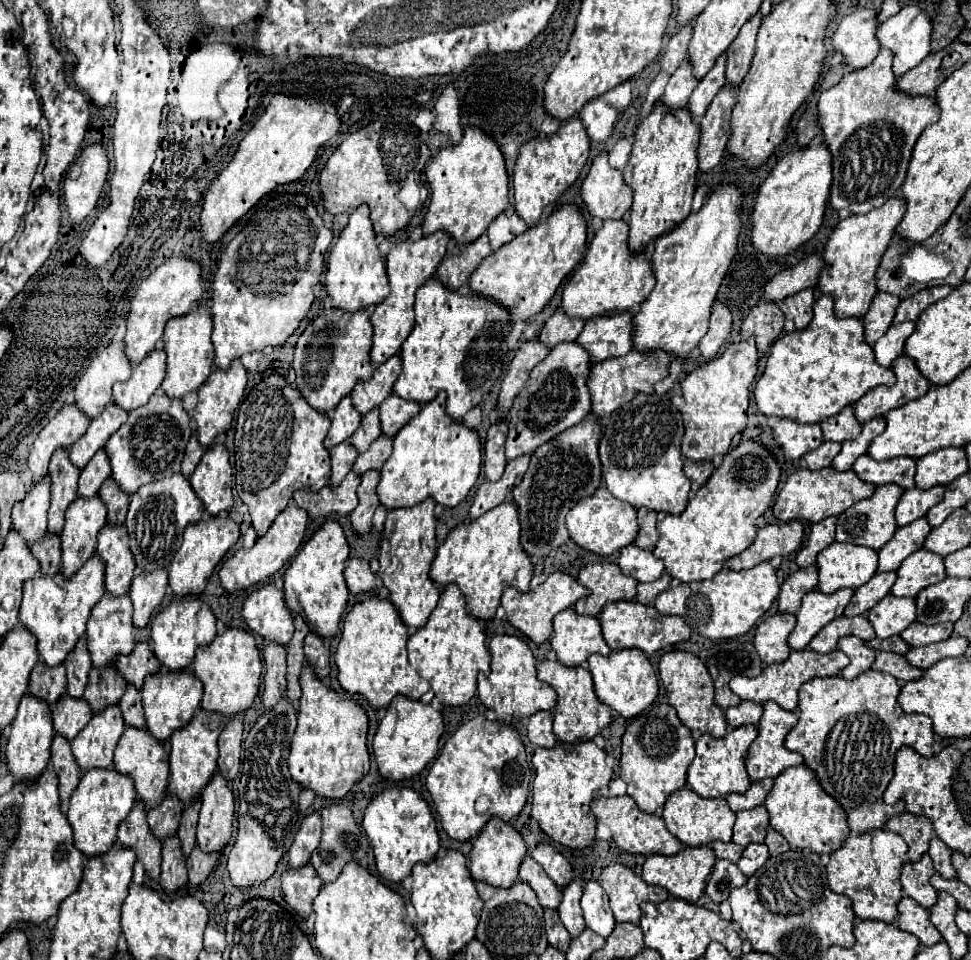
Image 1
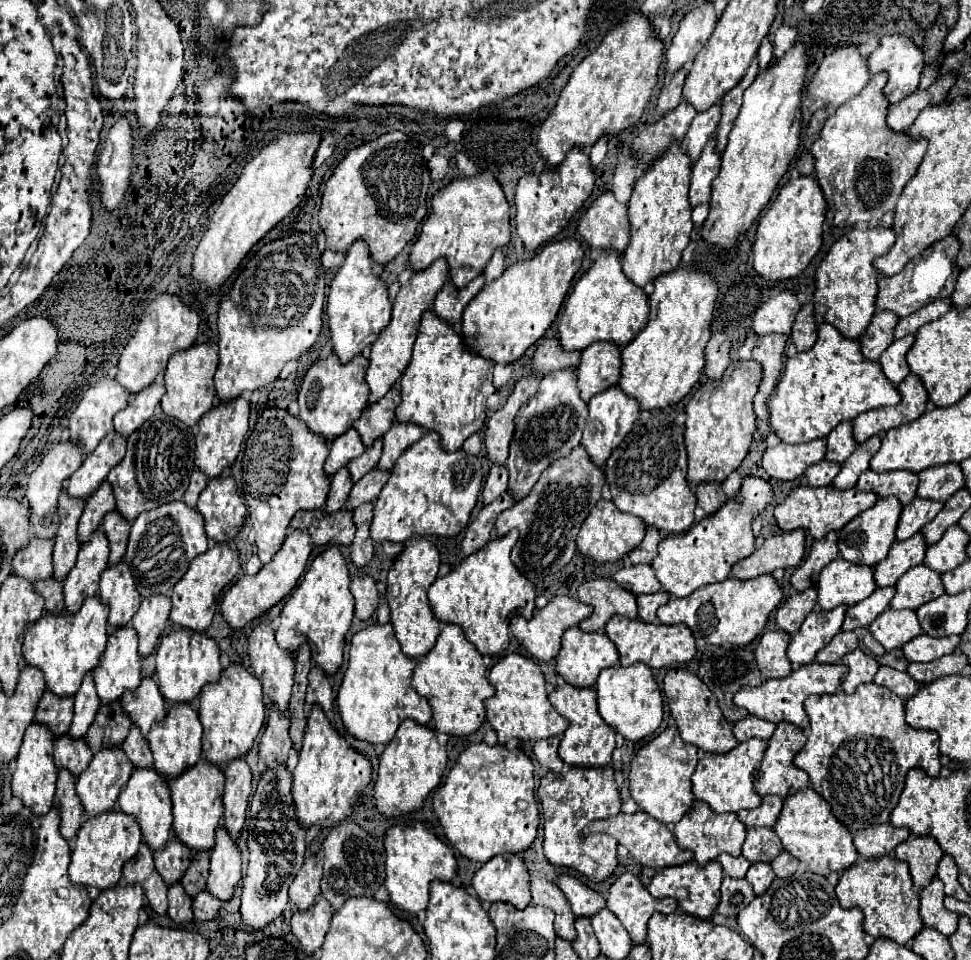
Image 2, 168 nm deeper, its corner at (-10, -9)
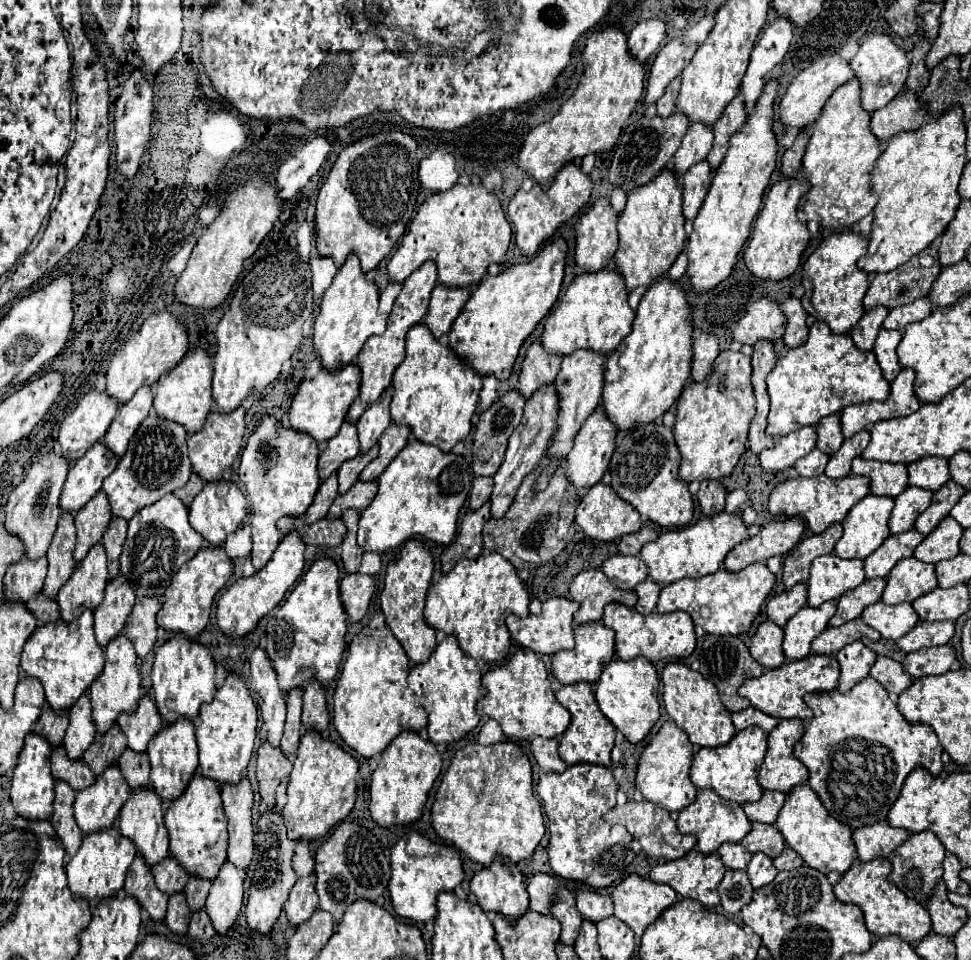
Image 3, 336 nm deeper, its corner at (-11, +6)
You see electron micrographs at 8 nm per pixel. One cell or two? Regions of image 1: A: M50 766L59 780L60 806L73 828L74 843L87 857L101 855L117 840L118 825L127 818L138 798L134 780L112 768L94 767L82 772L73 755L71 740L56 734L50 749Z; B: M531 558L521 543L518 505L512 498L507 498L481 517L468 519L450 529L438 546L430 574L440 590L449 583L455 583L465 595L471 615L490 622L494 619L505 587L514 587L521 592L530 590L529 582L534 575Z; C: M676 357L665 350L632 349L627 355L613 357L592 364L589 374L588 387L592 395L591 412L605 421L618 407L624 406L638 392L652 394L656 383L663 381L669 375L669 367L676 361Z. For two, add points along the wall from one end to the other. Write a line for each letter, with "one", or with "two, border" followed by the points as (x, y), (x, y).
A: two, border (82, 772), (78, 783), (68, 798), (66, 812)
B: one
C: one

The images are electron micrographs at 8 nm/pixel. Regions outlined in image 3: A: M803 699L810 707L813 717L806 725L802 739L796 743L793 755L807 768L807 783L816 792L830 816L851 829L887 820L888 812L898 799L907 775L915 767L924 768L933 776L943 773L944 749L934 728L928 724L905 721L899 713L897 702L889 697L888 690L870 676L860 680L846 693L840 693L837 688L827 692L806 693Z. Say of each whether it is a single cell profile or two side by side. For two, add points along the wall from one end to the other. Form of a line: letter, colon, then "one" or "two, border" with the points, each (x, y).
A: one

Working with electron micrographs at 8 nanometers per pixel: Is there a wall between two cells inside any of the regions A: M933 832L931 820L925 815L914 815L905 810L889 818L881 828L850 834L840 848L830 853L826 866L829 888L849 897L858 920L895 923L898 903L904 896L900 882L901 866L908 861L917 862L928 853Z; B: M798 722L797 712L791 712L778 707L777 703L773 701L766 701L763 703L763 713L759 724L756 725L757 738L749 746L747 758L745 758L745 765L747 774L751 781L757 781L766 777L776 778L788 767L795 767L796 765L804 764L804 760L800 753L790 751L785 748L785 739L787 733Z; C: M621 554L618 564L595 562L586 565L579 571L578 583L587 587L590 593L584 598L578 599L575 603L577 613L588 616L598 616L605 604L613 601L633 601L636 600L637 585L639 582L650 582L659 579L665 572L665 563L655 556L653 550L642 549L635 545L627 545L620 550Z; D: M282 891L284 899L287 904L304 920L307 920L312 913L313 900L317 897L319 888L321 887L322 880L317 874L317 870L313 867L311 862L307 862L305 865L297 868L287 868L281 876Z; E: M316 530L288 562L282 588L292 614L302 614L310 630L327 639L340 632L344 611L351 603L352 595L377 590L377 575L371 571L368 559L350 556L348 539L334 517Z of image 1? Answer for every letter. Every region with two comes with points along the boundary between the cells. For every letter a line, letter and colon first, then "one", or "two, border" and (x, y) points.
A: two, border (884, 826), (894, 830), (907, 845), (906, 855), (908, 860)
B: one
C: two, border (618, 563), (620, 569), (625, 574), (629, 574), (640, 581)
D: one
E: two, border (350, 556), (346, 560), (343, 569), (343, 575), (350, 596)

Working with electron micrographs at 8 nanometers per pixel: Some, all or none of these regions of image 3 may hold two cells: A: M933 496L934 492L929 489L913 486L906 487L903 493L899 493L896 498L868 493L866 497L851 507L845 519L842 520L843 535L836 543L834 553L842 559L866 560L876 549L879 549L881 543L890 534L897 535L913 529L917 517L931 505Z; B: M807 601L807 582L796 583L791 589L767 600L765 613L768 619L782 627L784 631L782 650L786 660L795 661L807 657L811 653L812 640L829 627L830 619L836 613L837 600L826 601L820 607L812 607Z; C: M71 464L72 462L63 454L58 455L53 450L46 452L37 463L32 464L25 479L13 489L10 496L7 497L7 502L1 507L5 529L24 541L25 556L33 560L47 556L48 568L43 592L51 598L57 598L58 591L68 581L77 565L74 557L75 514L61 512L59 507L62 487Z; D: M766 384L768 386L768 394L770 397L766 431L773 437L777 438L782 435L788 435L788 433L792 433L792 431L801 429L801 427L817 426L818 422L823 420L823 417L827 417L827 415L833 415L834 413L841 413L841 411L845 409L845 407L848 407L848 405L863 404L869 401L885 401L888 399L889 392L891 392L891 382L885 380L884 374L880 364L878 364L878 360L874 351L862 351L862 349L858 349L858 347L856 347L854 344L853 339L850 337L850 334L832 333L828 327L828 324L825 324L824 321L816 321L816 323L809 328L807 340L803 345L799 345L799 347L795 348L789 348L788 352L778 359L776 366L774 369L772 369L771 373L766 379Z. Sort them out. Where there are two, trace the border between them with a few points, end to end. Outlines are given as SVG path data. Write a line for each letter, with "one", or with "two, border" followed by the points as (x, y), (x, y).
A: two, border (894, 498), (888, 522), (891, 533)
B: two, border (806, 603), (794, 614), (783, 627)
C: two, border (61, 512), (58, 515), (55, 531), (47, 546), (46, 555)
D: one

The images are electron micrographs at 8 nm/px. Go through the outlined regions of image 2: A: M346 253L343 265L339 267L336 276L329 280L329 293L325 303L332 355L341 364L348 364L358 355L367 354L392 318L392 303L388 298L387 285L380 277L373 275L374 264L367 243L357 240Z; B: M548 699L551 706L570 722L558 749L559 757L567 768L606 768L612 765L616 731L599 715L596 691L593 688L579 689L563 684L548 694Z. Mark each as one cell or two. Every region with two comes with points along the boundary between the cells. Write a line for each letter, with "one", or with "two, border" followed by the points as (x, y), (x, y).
A: one
B: one

